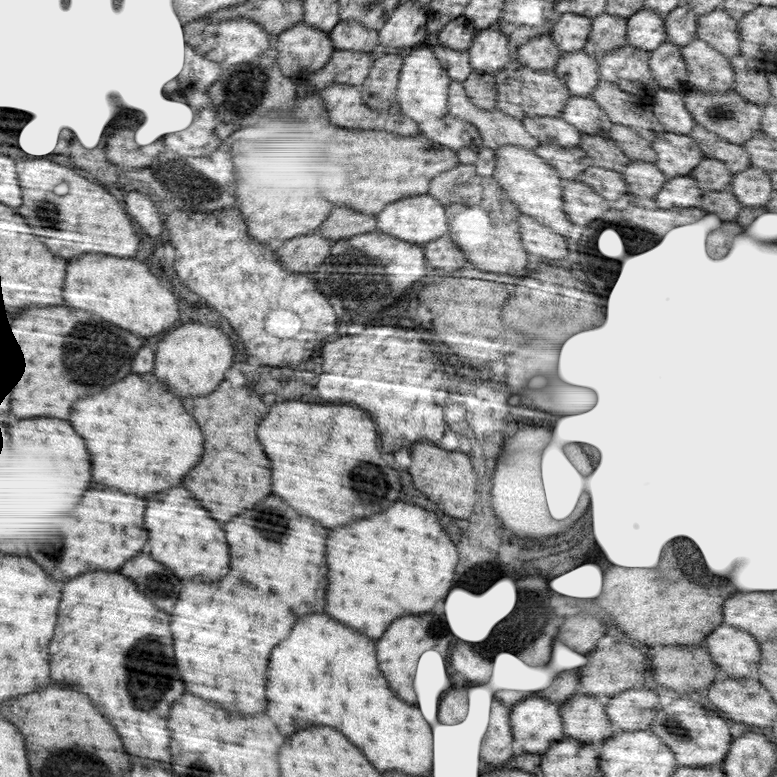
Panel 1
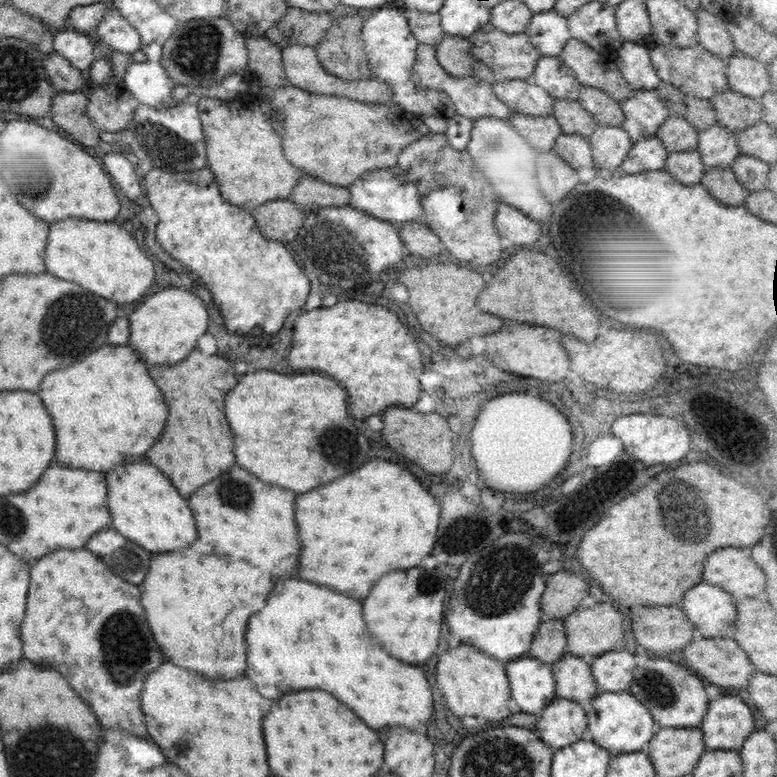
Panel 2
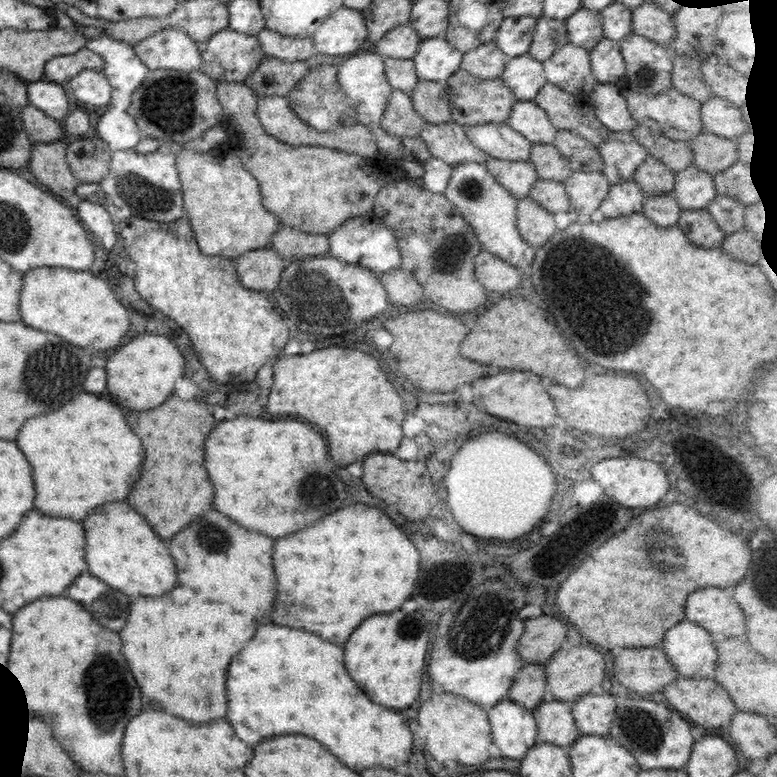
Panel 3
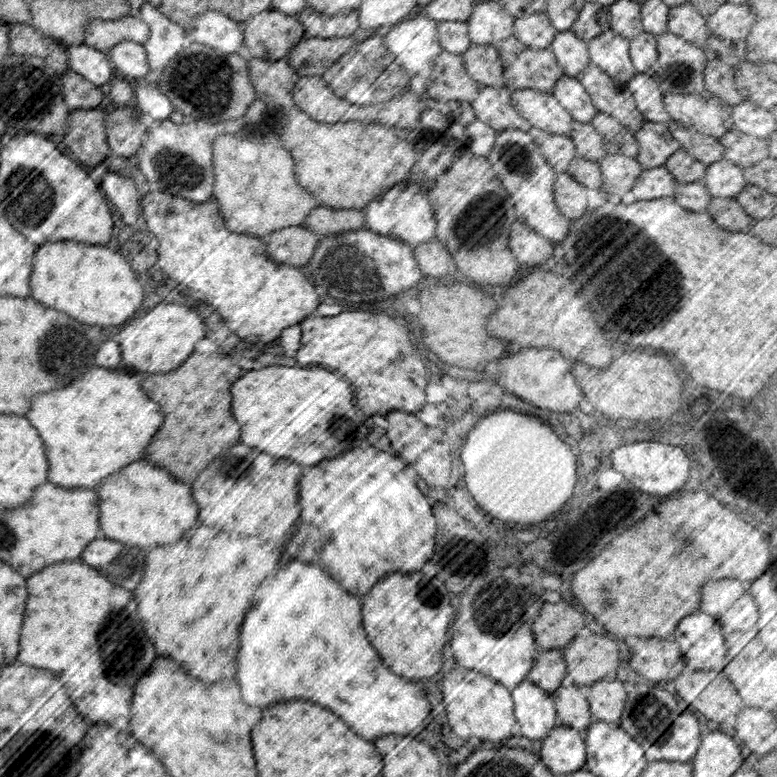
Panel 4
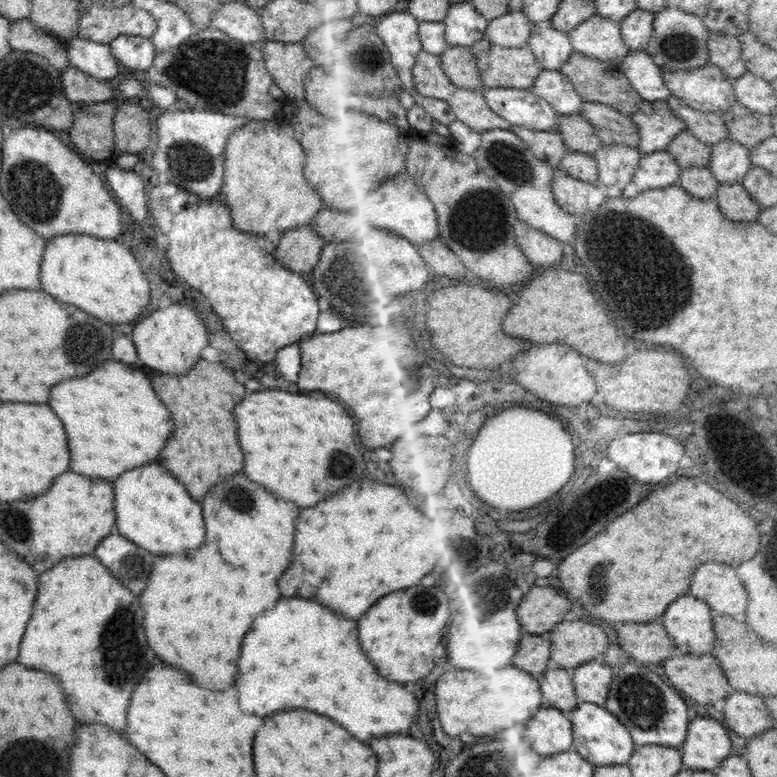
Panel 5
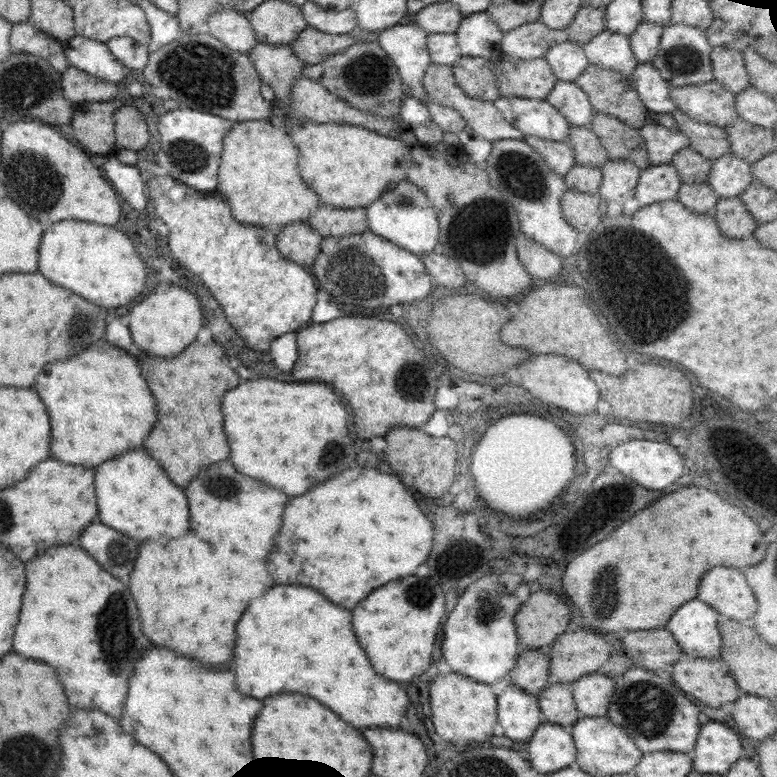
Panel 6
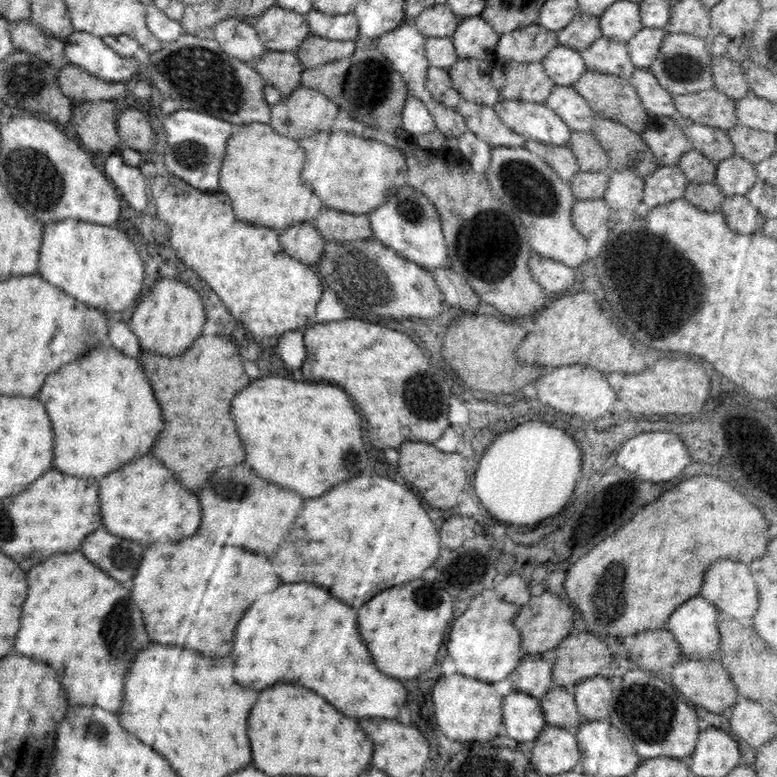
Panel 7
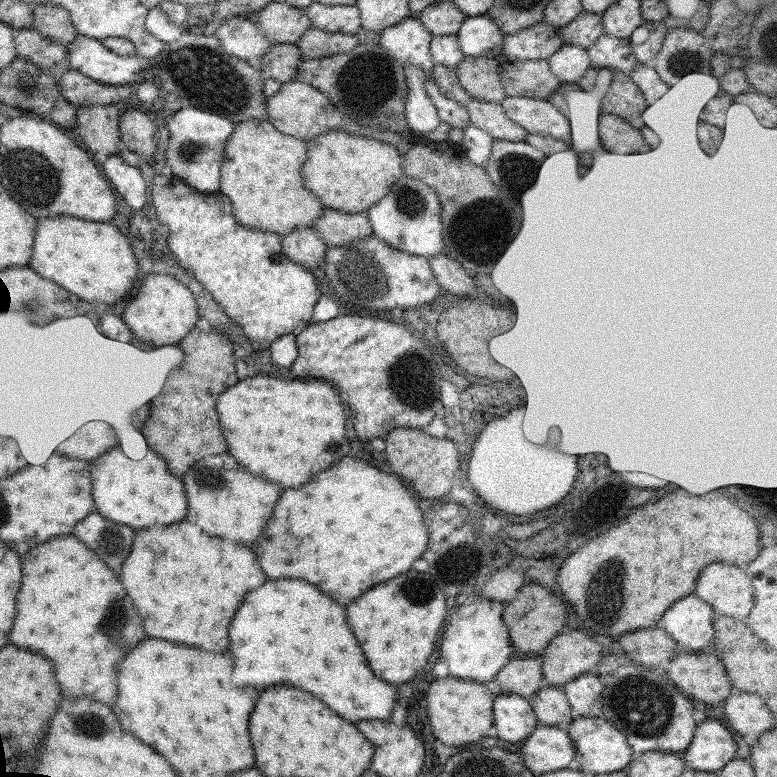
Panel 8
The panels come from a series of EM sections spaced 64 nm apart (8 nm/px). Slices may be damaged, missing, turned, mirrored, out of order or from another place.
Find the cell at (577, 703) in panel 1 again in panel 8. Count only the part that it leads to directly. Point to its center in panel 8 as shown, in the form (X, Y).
(549, 706)

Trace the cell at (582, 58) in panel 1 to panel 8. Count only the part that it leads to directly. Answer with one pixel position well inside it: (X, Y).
(568, 64)

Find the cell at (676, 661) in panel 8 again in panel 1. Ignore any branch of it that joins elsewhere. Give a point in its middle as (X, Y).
(745, 701)

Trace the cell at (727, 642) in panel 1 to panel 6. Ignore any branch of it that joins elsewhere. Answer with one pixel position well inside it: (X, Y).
(693, 625)

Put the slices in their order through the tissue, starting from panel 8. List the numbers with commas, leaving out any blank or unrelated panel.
8, 7, 6, 5, 4, 3, 2, 1

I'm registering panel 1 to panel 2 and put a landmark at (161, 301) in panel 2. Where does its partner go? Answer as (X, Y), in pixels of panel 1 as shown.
(183, 332)

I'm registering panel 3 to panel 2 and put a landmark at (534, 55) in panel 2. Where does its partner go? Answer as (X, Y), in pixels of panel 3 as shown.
(508, 99)

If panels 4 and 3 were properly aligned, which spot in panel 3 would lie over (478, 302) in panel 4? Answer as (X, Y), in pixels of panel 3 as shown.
(455, 330)

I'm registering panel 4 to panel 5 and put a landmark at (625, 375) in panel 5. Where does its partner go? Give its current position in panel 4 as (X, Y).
(621, 381)

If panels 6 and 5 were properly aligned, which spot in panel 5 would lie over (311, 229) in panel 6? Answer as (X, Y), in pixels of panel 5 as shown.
(314, 236)

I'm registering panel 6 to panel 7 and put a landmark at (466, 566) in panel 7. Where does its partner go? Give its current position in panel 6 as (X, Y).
(459, 559)

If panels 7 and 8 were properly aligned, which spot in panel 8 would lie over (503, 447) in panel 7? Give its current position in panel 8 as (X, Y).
(495, 434)

